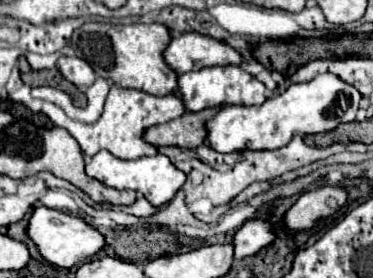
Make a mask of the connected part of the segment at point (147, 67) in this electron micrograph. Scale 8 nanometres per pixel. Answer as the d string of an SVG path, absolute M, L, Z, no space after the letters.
M88 22L82 28L78 28L72 34L70 46L76 50L76 56L84 58L96 72L96 76L112 80L120 88L138 88L144 92L150 92L152 96L168 96L178 88L178 74L166 64L164 60L164 50L170 44L172 36L166 32L164 24L104 24L104 22Z

